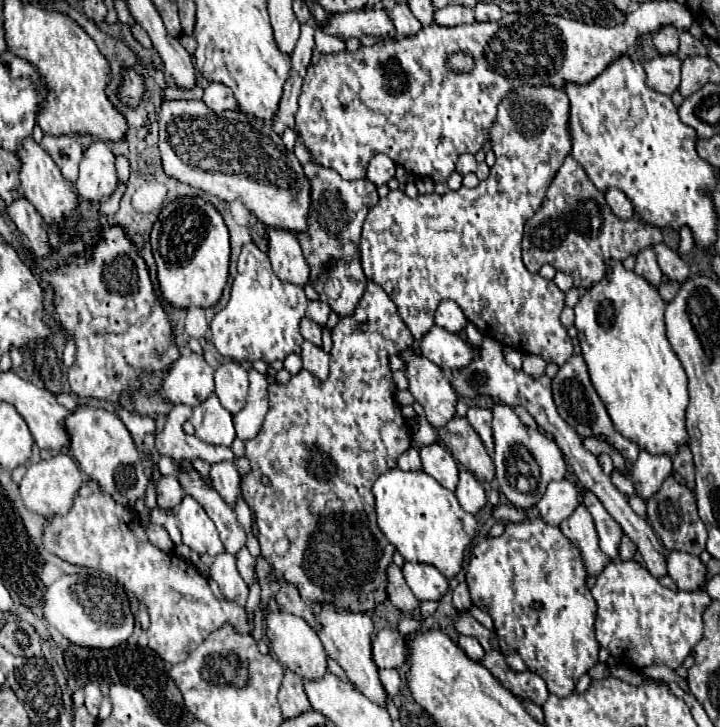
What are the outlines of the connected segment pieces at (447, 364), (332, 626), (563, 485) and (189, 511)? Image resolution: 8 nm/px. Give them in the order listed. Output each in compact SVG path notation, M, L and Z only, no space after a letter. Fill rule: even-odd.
M433 326L433 330L421 340L421 350L425 358L451 372L465 368L481 354L479 350L473 350L459 334L449 334L439 326Z
M323 602L317 606L317 622L321 626L319 638L323 642L323 648L329 658L333 658L347 674L347 678L373 702L377 704L387 704L387 694L379 682L377 666L373 666L371 658L371 636L373 636L373 624L367 612L351 612L347 608L337 610L335 604Z
M559 480L547 484L545 494L535 506L547 524L559 526L565 518L571 516L577 502L579 502L577 488L569 480Z
M185 494L179 504L177 526L181 530L183 544L187 544L191 550L209 556L223 552L223 544L211 518L205 514L203 506L189 494Z

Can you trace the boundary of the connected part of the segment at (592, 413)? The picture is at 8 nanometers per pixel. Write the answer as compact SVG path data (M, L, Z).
M573 354L561 368L559 372L555 374L553 382L553 400L555 400L555 406L557 406L557 412L559 416L579 434L579 438L605 438L605 442L609 446L613 446L617 452L623 454L623 458L635 462L637 460L637 454L639 454L639 448L635 442L623 438L615 428L613 428L613 422L605 410L605 404L601 402L601 398L597 396L591 380L589 380L589 374L587 374L587 366L585 366L585 360L581 354Z

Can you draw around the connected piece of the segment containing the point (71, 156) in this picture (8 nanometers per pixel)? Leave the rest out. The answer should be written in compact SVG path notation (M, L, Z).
M47 134L47 136L43 136L41 146L45 146L45 150L51 154L57 168L61 170L63 178L73 186L77 193L76 180L79 173L79 160L83 156L83 146L79 144L79 140L71 134L61 134L61 136Z

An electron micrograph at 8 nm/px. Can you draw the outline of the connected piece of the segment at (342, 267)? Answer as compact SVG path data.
M313 162L303 164L303 172L311 182L311 206L307 228L297 234L297 240L311 268L309 284L319 292L319 300L329 304L339 316L353 314L367 282L359 260L359 236L365 214L379 200L375 184L367 178L355 182L343 180L335 170Z

